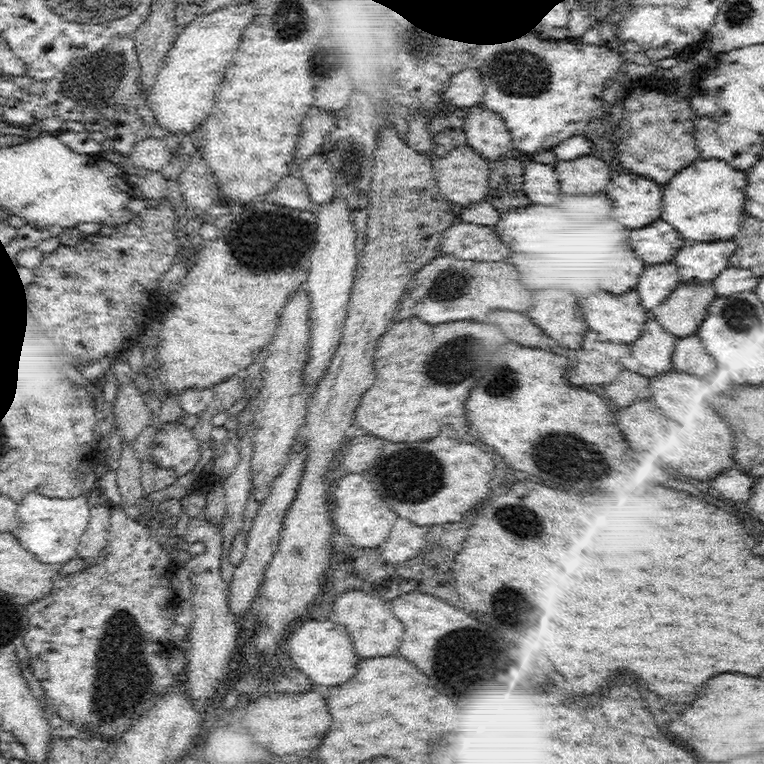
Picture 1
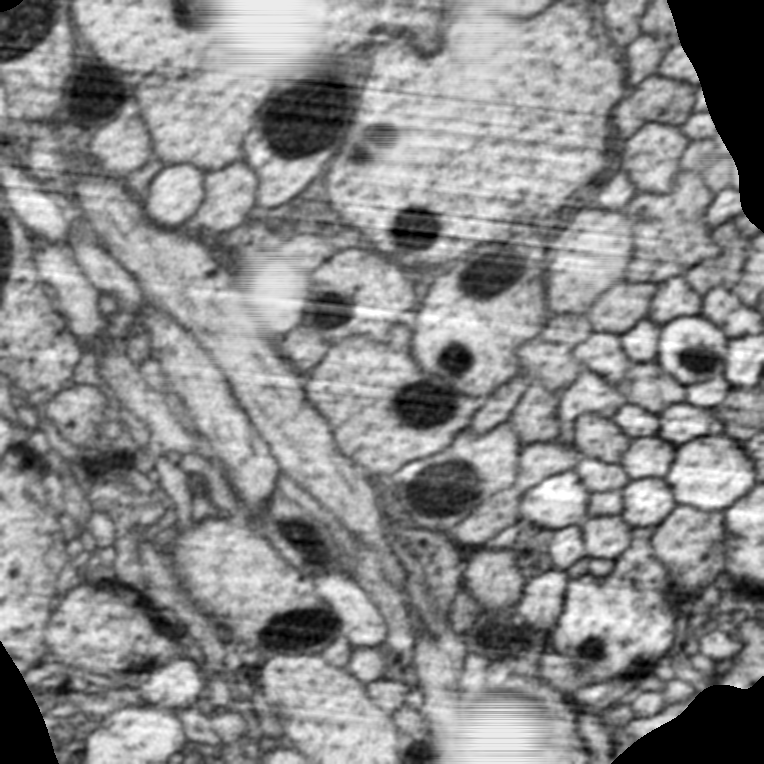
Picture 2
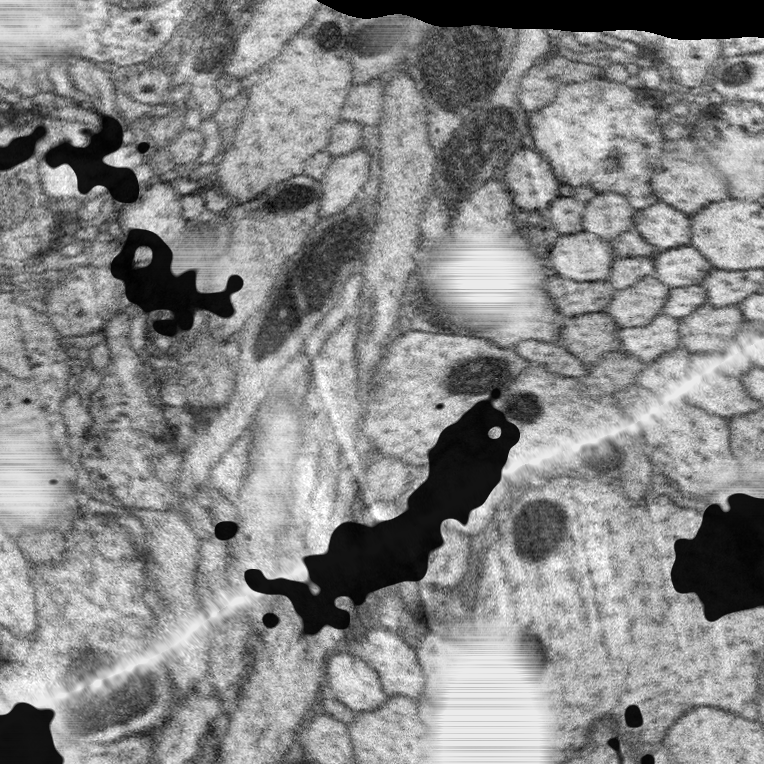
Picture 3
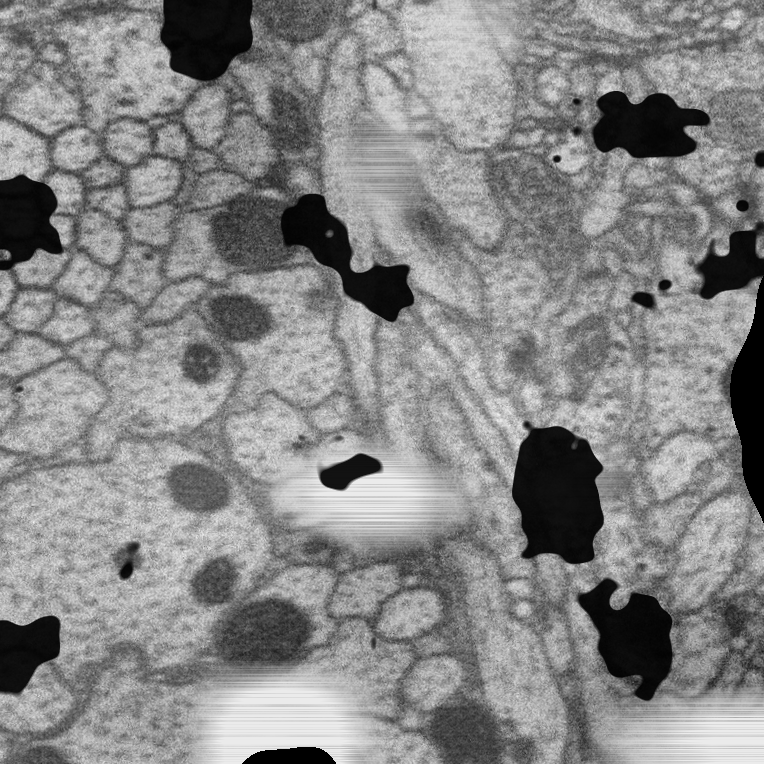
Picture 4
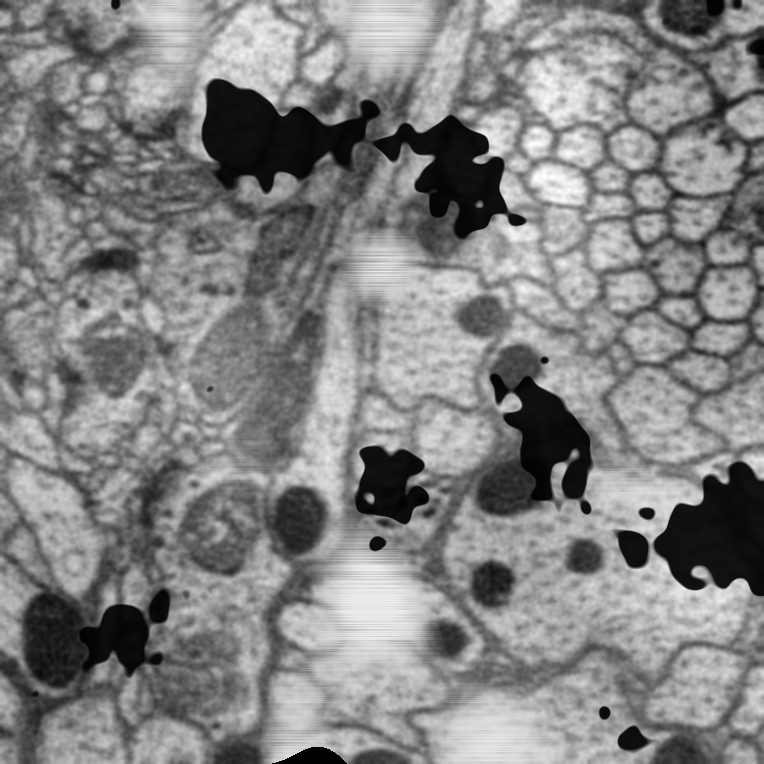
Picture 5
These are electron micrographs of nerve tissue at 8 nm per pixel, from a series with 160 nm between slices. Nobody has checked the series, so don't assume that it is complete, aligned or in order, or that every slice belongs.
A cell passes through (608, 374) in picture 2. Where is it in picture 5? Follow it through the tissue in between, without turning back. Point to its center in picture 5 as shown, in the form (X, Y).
(654, 340)

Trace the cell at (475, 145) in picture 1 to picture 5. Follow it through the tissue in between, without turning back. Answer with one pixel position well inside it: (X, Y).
(498, 133)

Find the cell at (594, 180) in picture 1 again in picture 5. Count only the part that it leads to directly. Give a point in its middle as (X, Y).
(584, 147)

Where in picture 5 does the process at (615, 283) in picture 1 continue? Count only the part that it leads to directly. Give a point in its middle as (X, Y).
(612, 247)

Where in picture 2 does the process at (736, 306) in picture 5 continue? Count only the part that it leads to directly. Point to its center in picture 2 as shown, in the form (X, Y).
(694, 348)

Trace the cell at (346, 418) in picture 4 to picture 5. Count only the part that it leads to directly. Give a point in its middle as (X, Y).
(376, 413)

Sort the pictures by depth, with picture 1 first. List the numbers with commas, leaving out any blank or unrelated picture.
1, 2, 3, 4, 5

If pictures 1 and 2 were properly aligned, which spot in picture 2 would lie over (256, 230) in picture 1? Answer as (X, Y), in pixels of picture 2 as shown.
(281, 640)

